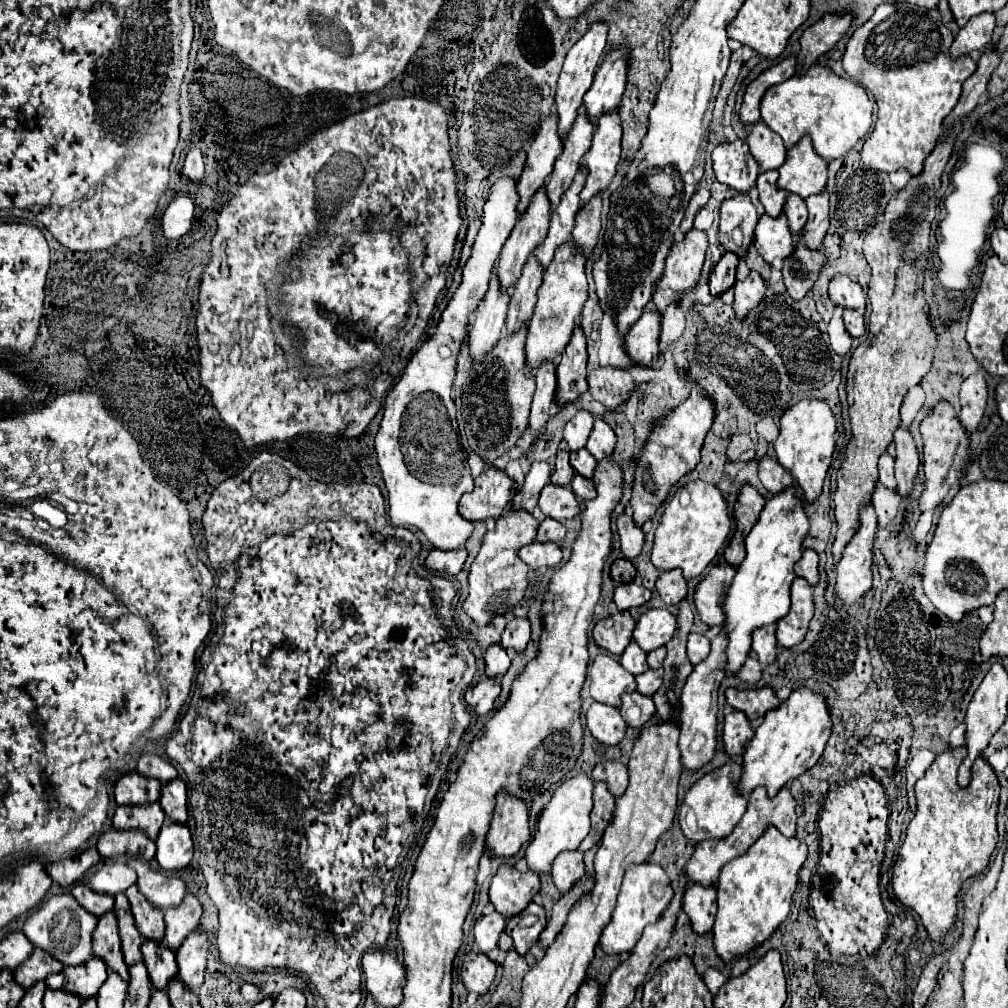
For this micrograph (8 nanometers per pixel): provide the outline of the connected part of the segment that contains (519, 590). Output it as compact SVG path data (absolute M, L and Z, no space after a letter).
M508 509L506 513L502 513L496 519L494 531L484 535L482 549L470 567L470 577L468 577L470 593L464 601L464 611L474 619L474 623L478 627L488 625L490 619L496 615L510 613L512 605L518 605L518 601L524 599L524 591L528 585L528 577L526 577L528 567L518 557L518 551L520 551L520 547L524 547L536 539L538 525L540 525L540 521L534 519L528 511Z

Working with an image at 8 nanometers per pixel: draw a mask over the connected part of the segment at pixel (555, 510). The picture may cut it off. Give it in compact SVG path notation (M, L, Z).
M546 485L540 495L538 503L544 517L552 517L556 521L572 519L578 515L578 501L572 489L558 487L558 485Z

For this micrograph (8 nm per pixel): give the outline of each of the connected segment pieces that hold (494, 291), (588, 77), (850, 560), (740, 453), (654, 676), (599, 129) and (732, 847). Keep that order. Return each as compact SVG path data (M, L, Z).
M494 267L494 275L490 279L490 289L486 297L476 309L476 321L470 329L470 355L474 361L480 361L484 353L488 353L504 333L506 327L506 311L508 311L508 293L502 291L498 269Z
M592 23L592 27L584 33L580 41L574 43L574 47L568 51L560 79L558 79L558 89L556 89L556 109L560 117L560 135L566 135L578 115L578 107L582 105L584 93L590 89L590 83L594 79L596 67L600 63L600 55L604 53L606 47L606 35L608 35L608 25L606 23Z
M868 503L862 507L858 515L858 531L854 531L854 539L844 547L842 559L836 565L836 597L844 599L846 603L858 601L870 587L872 587L872 545L876 539L876 513L874 507Z
M738 433L738 435L732 435L726 455L728 455L728 461L744 461L746 463L746 461L754 459L754 451L756 451L756 447L754 447L752 439L744 433Z
M662 667L660 669L648 669L646 673L640 673L636 677L636 685L638 685L636 691L642 693L642 695L652 697L660 689L660 685L662 685L662 675L664 675Z
M616 111L604 113L598 119L592 147L582 157L582 165L588 167L588 179L580 193L582 205L586 205L594 195L600 195L612 181L616 165L620 161L620 137L622 121Z
M756 787L750 795L748 795L748 805L746 805L746 813L742 815L742 819L738 821L738 825L734 827L734 831L726 837L726 839L710 839L710 841L702 841L696 845L692 857L688 859L686 867L684 867L684 875L688 877L688 881L692 883L700 883L704 887L714 885L718 879L718 873L722 869L724 863L732 861L734 857L744 855L744 851L770 827L774 825L782 835L786 837L794 837L796 833L796 801L790 793L790 789L782 789L774 799L768 799L766 789L764 787Z

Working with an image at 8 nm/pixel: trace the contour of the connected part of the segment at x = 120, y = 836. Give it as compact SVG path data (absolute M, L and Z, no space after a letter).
M108 829L98 835L96 849L102 857L116 857L116 855L136 855L142 859L152 859L154 857L154 841L140 829Z

